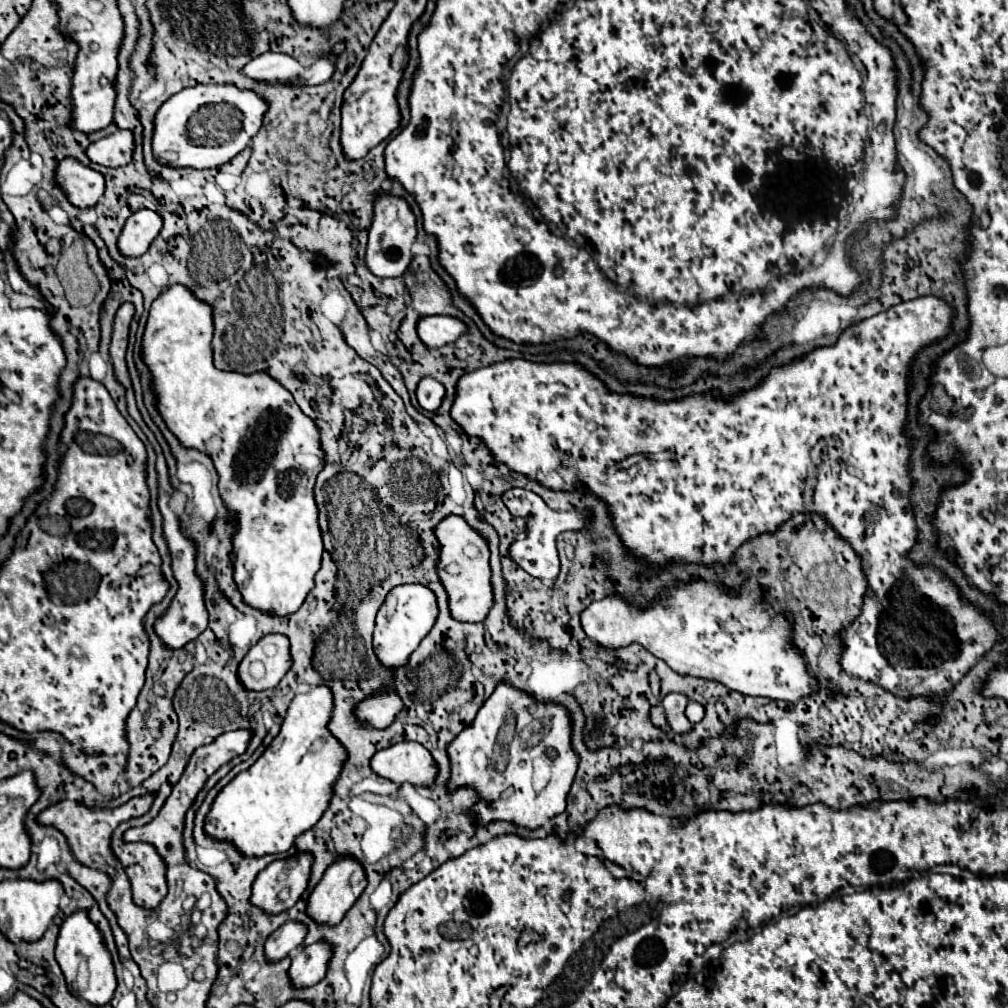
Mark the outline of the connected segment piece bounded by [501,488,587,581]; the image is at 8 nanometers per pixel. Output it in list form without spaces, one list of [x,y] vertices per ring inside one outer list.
[[[523,488],[507,489],[501,495],[503,503],[509,507],[513,517],[523,517],[527,523],[527,531],[523,539],[515,539],[509,545],[509,557],[525,569],[529,575],[547,581],[547,568],[560,568],[560,560],[556,548],[556,537],[563,531],[583,531],[587,533],[587,513],[577,513],[577,511],[554,511],[546,506],[545,502],[539,495],[527,491]]]

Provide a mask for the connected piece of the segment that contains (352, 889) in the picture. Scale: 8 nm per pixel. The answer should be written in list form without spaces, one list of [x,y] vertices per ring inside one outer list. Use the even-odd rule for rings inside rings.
[[[353,857],[339,859],[339,861],[335,861],[335,865],[331,865],[331,867],[325,871],[323,879],[319,881],[319,885],[311,891],[311,895],[309,895],[309,899],[307,899],[307,909],[305,909],[305,911],[307,911],[307,915],[309,915],[315,923],[333,927],[333,925],[337,925],[337,923],[345,917],[345,913],[353,907],[353,903],[357,901],[357,897],[363,893],[365,885],[367,885],[367,879],[365,879],[365,871],[361,869],[359,861],[353,859]]]

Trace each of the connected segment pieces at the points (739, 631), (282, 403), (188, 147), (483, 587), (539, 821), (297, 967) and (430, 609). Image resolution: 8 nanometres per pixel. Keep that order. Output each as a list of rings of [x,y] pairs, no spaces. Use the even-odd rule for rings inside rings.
[[[751,577],[743,583],[743,595],[739,597],[729,597],[727,591],[717,585],[693,581],[687,585],[667,587],[665,595],[657,599],[653,607],[643,611],[629,607],[629,603],[619,595],[611,595],[591,603],[581,611],[581,627],[593,643],[605,649],[619,649],[631,643],[641,643],[649,653],[663,659],[679,675],[717,681],[733,687],[733,691],[743,695],[767,695],[771,699],[797,701],[799,697],[819,689],[819,685],[807,673],[803,653],[791,645],[791,625],[787,625],[787,619],[781,615],[777,617],[769,613],[769,607],[763,601],[763,591],[765,587],[757,583],[757,577]]]
[[[173,285],[171,289],[165,289],[159,299],[153,301],[149,317],[147,317],[147,325],[145,325],[145,333],[143,333],[143,345],[141,345],[141,357],[143,363],[149,367],[151,373],[151,385],[157,397],[157,411],[163,417],[163,421],[167,423],[169,431],[179,439],[179,443],[185,449],[197,449],[207,453],[213,459],[215,471],[219,475],[219,495],[223,499],[225,509],[229,511],[231,519],[237,521],[237,531],[233,533],[233,551],[231,551],[231,565],[233,565],[233,581],[237,583],[237,589],[241,593],[241,599],[245,605],[267,613],[271,617],[285,617],[295,613],[301,603],[305,601],[307,593],[313,589],[313,577],[319,571],[321,565],[321,553],[323,553],[323,545],[321,545],[321,533],[317,527],[317,505],[313,499],[313,485],[315,485],[315,477],[319,473],[319,469],[323,469],[323,451],[319,445],[319,429],[315,429],[315,423],[295,405],[295,399],[291,397],[291,393],[287,389],[283,389],[277,381],[273,381],[271,377],[267,377],[267,373],[253,373],[253,375],[241,375],[241,373],[231,373],[231,371],[219,371],[215,369],[213,361],[211,361],[211,337],[213,337],[213,321],[211,321],[211,307],[203,305],[203,301],[195,301],[195,297],[183,289],[183,285]]]
[[[195,85],[169,97],[155,113],[151,151],[157,163],[175,169],[213,169],[231,161],[261,129],[267,103],[235,85]]]
[[[449,515],[437,523],[433,535],[439,541],[439,559],[437,559],[437,575],[441,585],[447,591],[449,613],[455,621],[477,623],[483,621],[493,605],[491,593],[491,569],[489,569],[489,549],[487,541],[473,531],[463,517]]]
[[[507,683],[497,685],[477,717],[449,745],[451,777],[447,791],[473,787],[477,803],[471,807],[475,825],[509,821],[537,829],[563,813],[565,799],[577,771],[577,753],[571,749],[571,719],[565,707],[537,703],[527,693]],[[507,721],[515,721],[511,737],[503,733]]]
[[[327,941],[297,949],[291,955],[291,967],[287,971],[291,985],[305,989],[319,983],[327,971],[327,957],[331,957],[331,945],[327,945]]]
[[[399,585],[391,589],[385,603],[381,605],[375,621],[373,633],[373,649],[375,655],[385,669],[397,669],[409,663],[411,653],[417,649],[419,641],[429,633],[437,617],[435,595],[423,585]]]

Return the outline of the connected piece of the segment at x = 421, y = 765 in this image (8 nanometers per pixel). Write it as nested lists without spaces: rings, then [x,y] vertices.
[[[415,741],[395,743],[387,749],[377,751],[371,761],[371,769],[395,783],[411,783],[411,785],[431,785],[437,775],[435,761],[431,761],[431,753]]]

